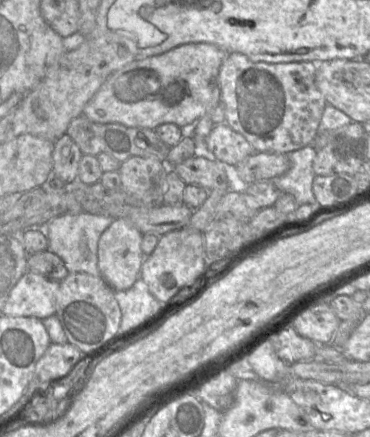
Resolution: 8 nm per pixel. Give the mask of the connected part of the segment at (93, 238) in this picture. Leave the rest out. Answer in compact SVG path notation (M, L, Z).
M86 211L55 217L45 224L45 234L48 238L47 250L63 260L69 273L85 272L94 276L101 276L98 268L98 241L113 220L114 218L111 216Z

